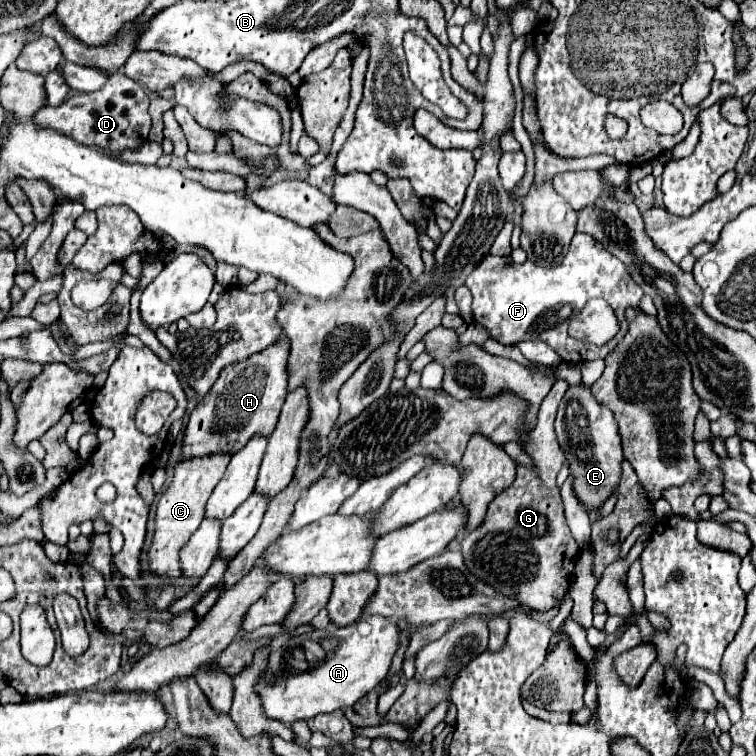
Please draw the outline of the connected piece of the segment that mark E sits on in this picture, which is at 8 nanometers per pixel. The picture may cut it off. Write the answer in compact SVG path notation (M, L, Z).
M570 386L558 406L558 416L556 416L556 436L560 442L562 452L568 458L572 476L574 476L574 492L580 498L580 502L590 510L590 508L600 508L604 500L618 488L620 480L620 464L622 464L622 444L620 444L620 434L618 434L618 424L610 410L602 404L596 402L594 394L590 392L590 386Z

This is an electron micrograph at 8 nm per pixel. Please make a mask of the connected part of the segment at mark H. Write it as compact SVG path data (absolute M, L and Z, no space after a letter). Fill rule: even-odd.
M282 338L278 344L266 348L266 352L258 352L244 362L230 364L222 370L218 382L208 390L208 394L198 402L194 412L190 414L190 420L184 430L182 438L182 458L196 458L196 456L208 456L208 454L236 454L244 448L244 444L254 436L270 436L276 428L282 404L286 400L286 344L282 344Z

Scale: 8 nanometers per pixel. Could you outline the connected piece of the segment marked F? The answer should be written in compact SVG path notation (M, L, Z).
M582 232L574 234L570 252L558 268L542 268L530 260L516 264L510 256L488 254L466 278L466 286L472 292L474 322L484 326L492 340L504 346L514 346L524 340L542 340L564 362L606 358L608 352L614 350L612 342L588 346L586 342L568 336L570 318L584 308L588 298L604 298L620 322L620 332L626 334L624 310L628 306L636 308L644 294L642 288L634 284L628 268L616 256L606 252L598 240Z

